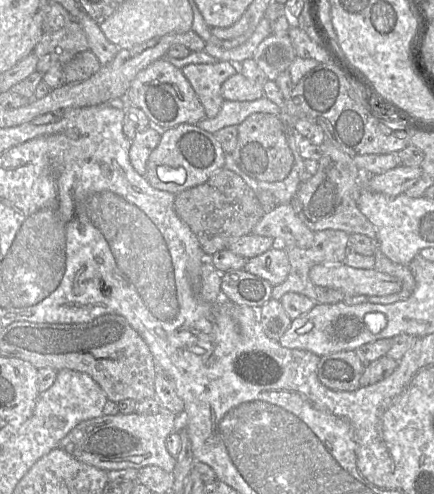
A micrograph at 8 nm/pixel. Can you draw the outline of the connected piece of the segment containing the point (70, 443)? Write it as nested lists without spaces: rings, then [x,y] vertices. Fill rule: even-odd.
[[[163,410],[154,415],[140,415],[135,412],[130,414],[102,415],[77,424],[59,442],[57,447],[65,450],[78,461],[107,472],[127,468],[141,469],[145,466],[155,465],[166,472],[173,473],[176,466],[176,458],[169,454],[166,448],[166,439],[172,432],[179,429],[179,419],[182,417]]]

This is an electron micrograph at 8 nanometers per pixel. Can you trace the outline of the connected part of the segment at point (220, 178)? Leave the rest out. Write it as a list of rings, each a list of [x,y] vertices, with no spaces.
[[[226,168],[216,171],[206,182],[176,194],[174,209],[196,235],[207,257],[251,233],[265,214],[255,192],[239,175]]]

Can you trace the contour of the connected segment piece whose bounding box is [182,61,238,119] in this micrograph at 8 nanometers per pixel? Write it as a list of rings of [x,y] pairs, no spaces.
[[[228,61],[212,64],[189,64],[182,72],[197,94],[206,118],[214,118],[224,102],[222,84],[238,72],[238,65]]]

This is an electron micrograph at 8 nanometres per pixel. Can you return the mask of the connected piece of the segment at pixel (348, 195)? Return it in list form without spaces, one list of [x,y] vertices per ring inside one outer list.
[[[325,140],[319,147],[322,150],[322,155],[318,161],[317,172],[306,182],[301,183],[290,202],[295,214],[312,232],[328,229],[341,230],[349,235],[365,235],[377,243],[377,233],[374,225],[361,213],[358,207],[358,198],[362,188],[362,172],[354,164],[352,157],[336,148],[330,142]]]

